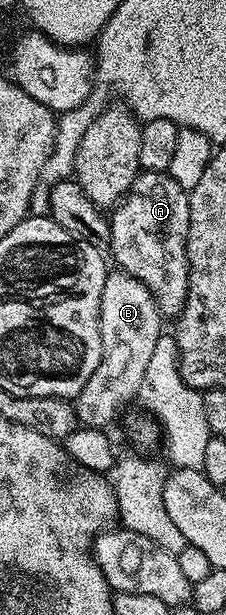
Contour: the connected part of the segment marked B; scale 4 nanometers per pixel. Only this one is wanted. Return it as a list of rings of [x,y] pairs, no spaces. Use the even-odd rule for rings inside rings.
[[[121,271],[107,272],[104,295],[100,295],[102,358],[96,371],[92,371],[92,379],[84,383],[73,402],[74,411],[83,426],[105,430],[117,419],[126,401],[143,392],[156,339],[164,335],[162,324],[163,315],[148,287],[144,287],[140,279]]]

